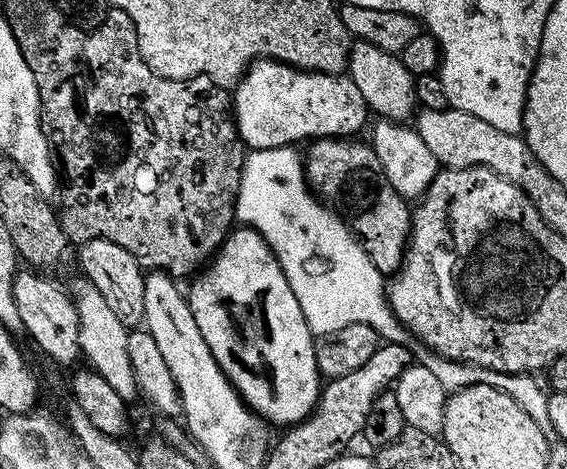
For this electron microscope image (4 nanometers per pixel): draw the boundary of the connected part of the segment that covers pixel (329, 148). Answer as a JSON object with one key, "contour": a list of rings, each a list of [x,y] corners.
{"contour":[[[320,138],[310,141],[306,148],[305,175],[308,185],[320,197],[330,201],[347,221],[347,227],[359,239],[373,266],[377,266],[384,277],[394,276],[407,254],[412,209],[408,201],[397,194],[393,186],[389,186],[389,178],[385,178],[374,148],[364,141],[362,144],[359,138]]]}

